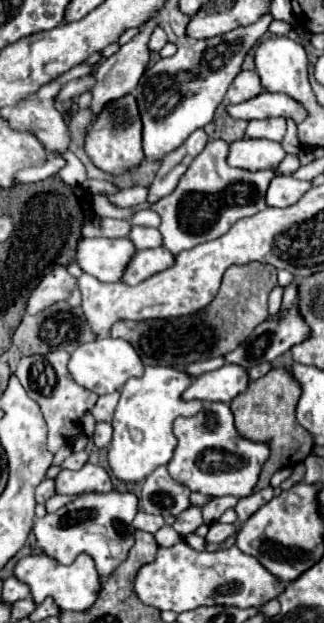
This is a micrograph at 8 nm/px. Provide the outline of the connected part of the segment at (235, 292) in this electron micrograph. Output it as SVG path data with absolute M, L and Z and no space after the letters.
M247 263L231 265L225 275L217 297L195 315L175 319L151 321L117 321L111 327L113 337L121 337L133 345L143 365L165 365L183 369L189 363L221 357L233 351L245 337L267 319L267 297L277 285L277 271L271 265Z

